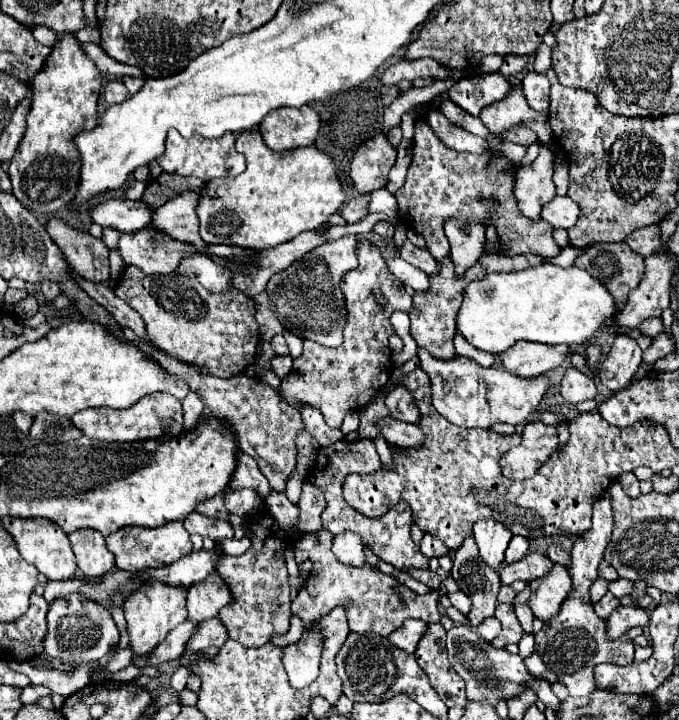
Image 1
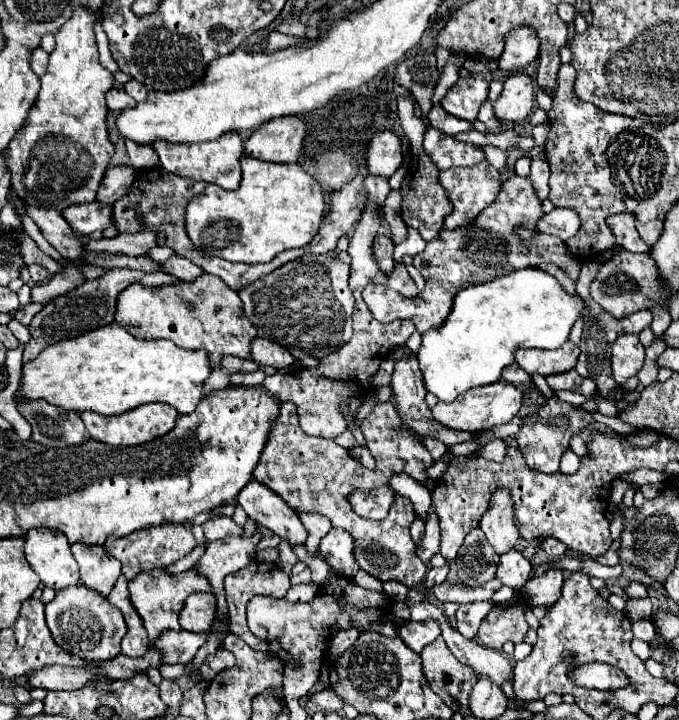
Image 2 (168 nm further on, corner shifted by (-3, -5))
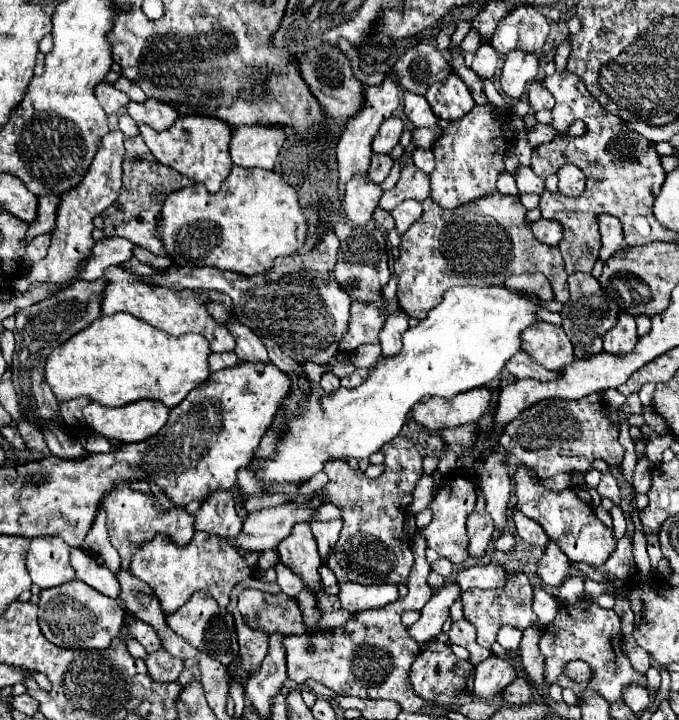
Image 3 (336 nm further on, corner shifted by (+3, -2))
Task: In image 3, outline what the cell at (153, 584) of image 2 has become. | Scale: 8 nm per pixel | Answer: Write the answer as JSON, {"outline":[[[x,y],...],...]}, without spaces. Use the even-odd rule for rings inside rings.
{"outline":[[[196,532],[190,544],[184,548],[178,548],[168,536],[156,536],[148,544],[144,544],[144,548],[136,550],[130,562],[130,572],[154,590],[154,596],[160,600],[162,614],[170,616],[196,590],[204,590],[220,604],[220,608],[226,608],[232,588],[240,580],[254,574],[254,570],[258,568],[258,558],[260,552],[248,552],[246,556],[240,556],[236,550],[224,544],[224,538],[206,532]]]}

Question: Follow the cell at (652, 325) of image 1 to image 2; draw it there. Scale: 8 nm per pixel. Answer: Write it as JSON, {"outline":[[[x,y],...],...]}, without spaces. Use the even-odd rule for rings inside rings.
{"outline":[[[604,311],[596,319],[584,323],[584,331],[582,331],[582,339],[580,339],[580,359],[578,359],[576,371],[582,377],[594,379],[594,383],[598,385],[600,391],[610,391],[610,387],[616,385],[616,381],[612,377],[612,367],[610,367],[610,351],[612,351],[610,347],[612,347],[614,339],[620,337],[620,335],[624,335],[624,333],[638,335],[650,323],[652,323],[652,313],[650,311],[638,311],[638,313],[628,315],[626,319],[616,319],[608,311]]]}

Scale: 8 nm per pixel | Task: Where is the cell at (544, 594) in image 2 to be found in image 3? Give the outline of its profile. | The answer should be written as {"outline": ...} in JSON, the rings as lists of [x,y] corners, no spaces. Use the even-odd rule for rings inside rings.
{"outline":[[[550,542],[548,548],[544,550],[544,556],[536,564],[536,574],[544,586],[558,588],[568,574],[568,566],[570,560],[566,558],[566,554],[554,542]]]}

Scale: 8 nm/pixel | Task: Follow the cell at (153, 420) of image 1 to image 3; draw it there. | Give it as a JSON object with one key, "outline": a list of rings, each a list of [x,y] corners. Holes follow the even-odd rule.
{"outline":[[[138,400],[128,406],[120,406],[120,408],[106,408],[106,406],[92,402],[84,408],[84,420],[94,432],[98,432],[110,440],[118,440],[122,444],[142,442],[142,440],[154,436],[166,424],[168,414],[170,414],[170,408],[156,402],[156,400]]]}

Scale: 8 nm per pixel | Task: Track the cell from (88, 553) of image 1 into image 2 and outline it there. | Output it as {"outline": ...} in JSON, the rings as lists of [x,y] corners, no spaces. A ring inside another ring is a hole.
{"outline":[[[84,543],[72,545],[72,555],[80,565],[80,579],[86,587],[98,591],[100,595],[108,597],[118,575],[120,563],[118,559],[110,557],[104,547],[86,547]]]}

